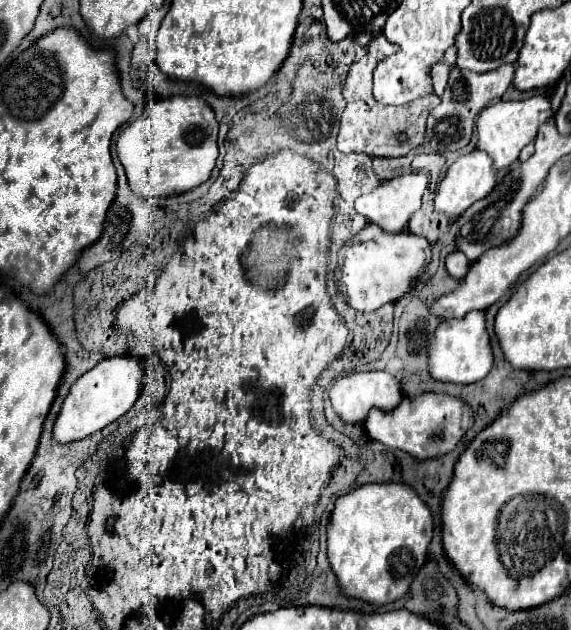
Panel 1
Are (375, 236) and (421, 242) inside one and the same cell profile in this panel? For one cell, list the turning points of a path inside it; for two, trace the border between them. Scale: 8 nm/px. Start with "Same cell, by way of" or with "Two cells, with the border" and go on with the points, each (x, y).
Same cell, by way of (398, 244)

